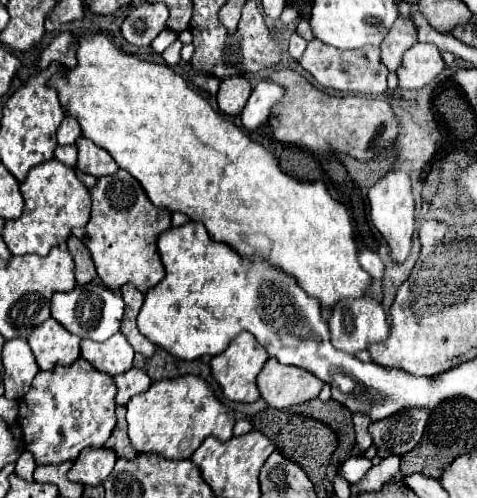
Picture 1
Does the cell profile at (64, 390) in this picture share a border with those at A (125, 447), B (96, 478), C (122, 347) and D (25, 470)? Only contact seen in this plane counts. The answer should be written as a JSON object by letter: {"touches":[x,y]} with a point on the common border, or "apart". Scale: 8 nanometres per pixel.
{"A":{"touches":[114,425]},"B":{"touches":[85,448]},"C":{"touches":[96,367]},"D":{"touches":[32,454]}}

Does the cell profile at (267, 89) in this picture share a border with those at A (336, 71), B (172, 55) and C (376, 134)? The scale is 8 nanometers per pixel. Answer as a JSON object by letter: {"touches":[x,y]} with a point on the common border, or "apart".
{"A":"apart","B":"apart","C":{"touches":[279,100]}}

